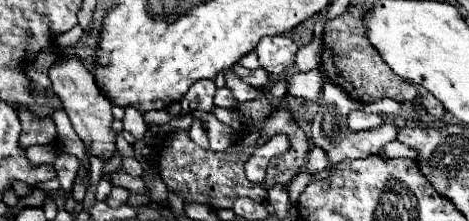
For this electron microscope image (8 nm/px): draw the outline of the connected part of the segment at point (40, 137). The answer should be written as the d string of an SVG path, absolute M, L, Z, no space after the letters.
M19 107L19 119L23 125L19 143L21 147L31 147L31 145L49 145L57 141L57 131L55 123L51 119L37 119L31 111Z

